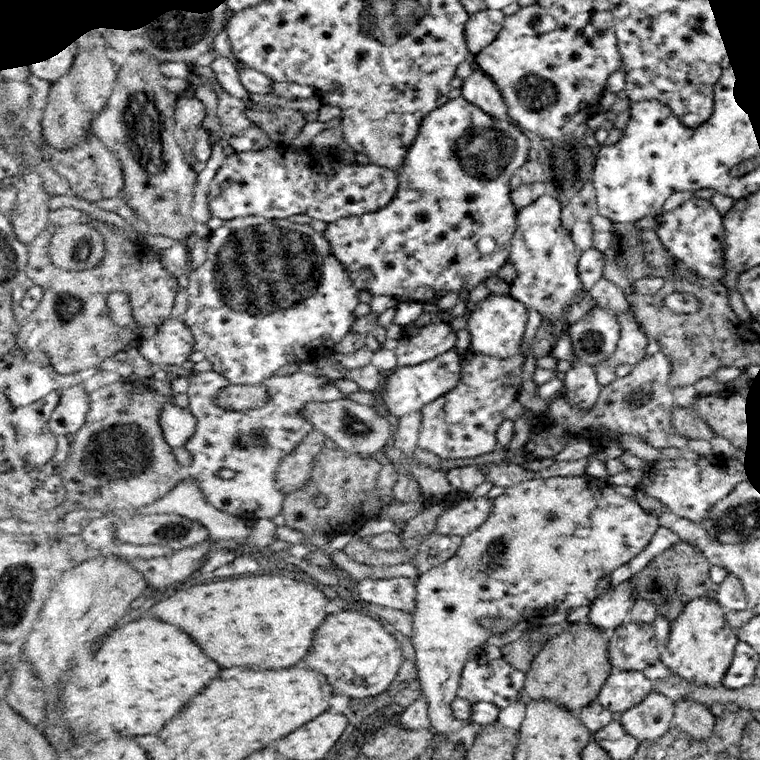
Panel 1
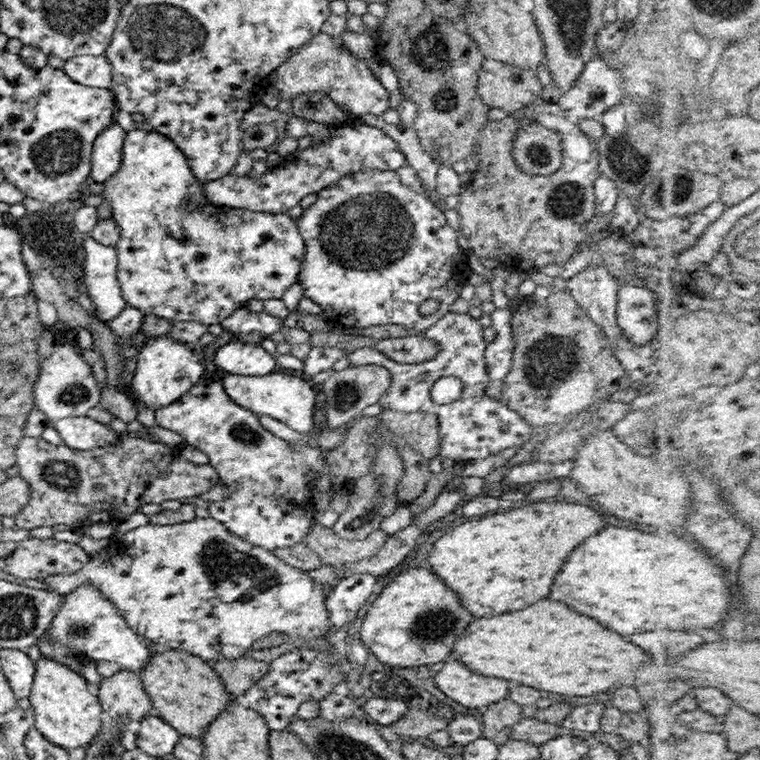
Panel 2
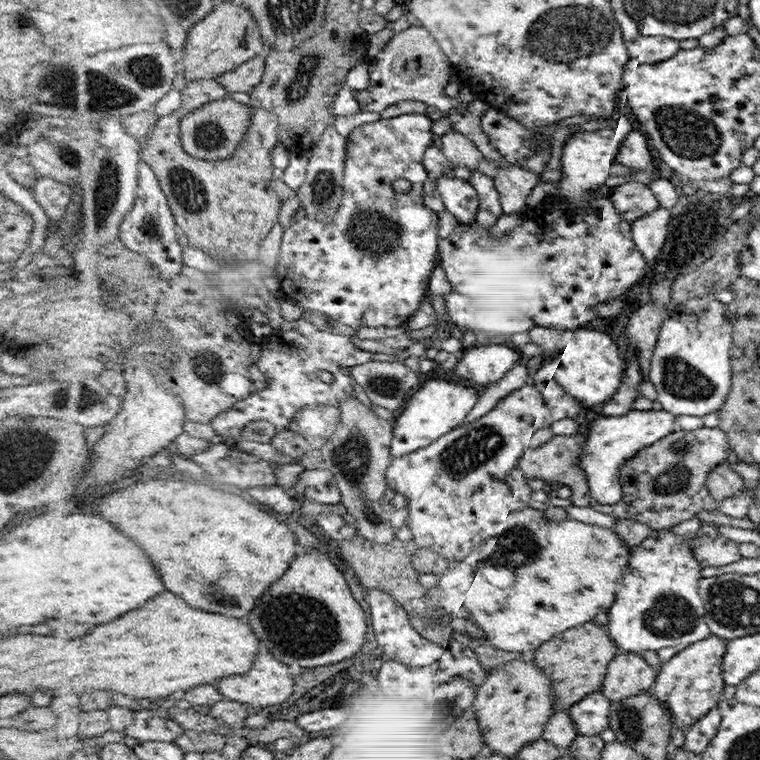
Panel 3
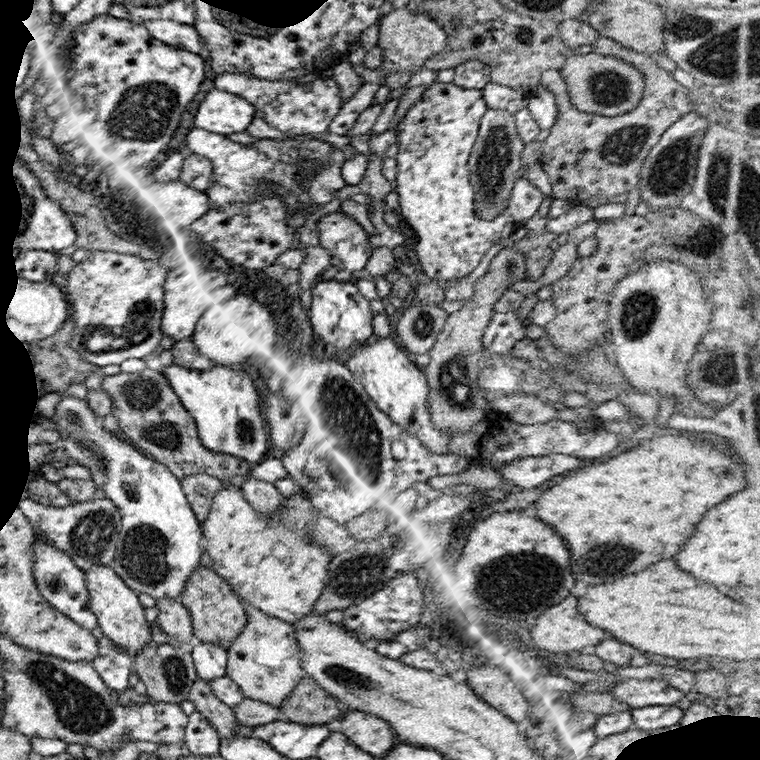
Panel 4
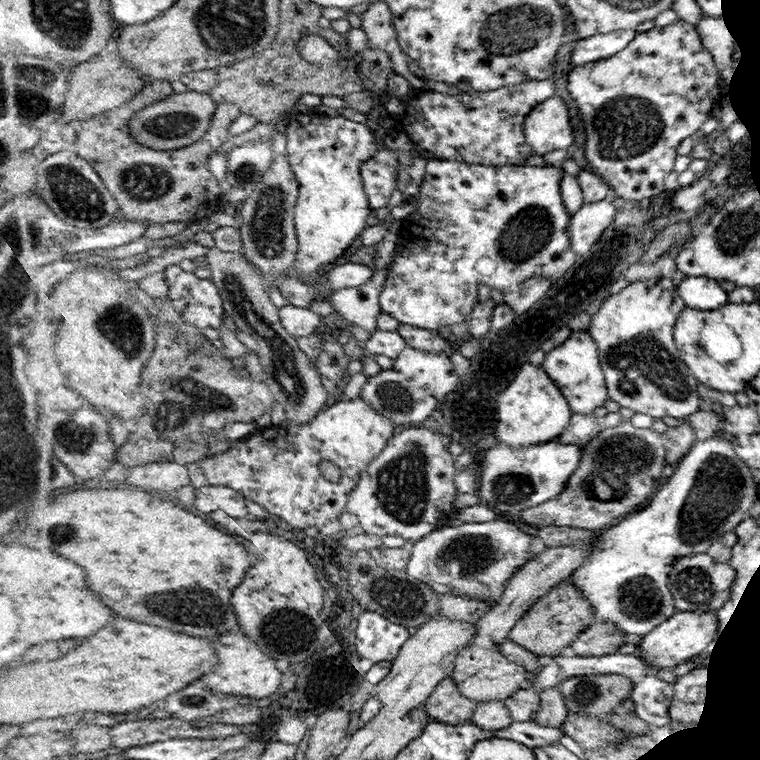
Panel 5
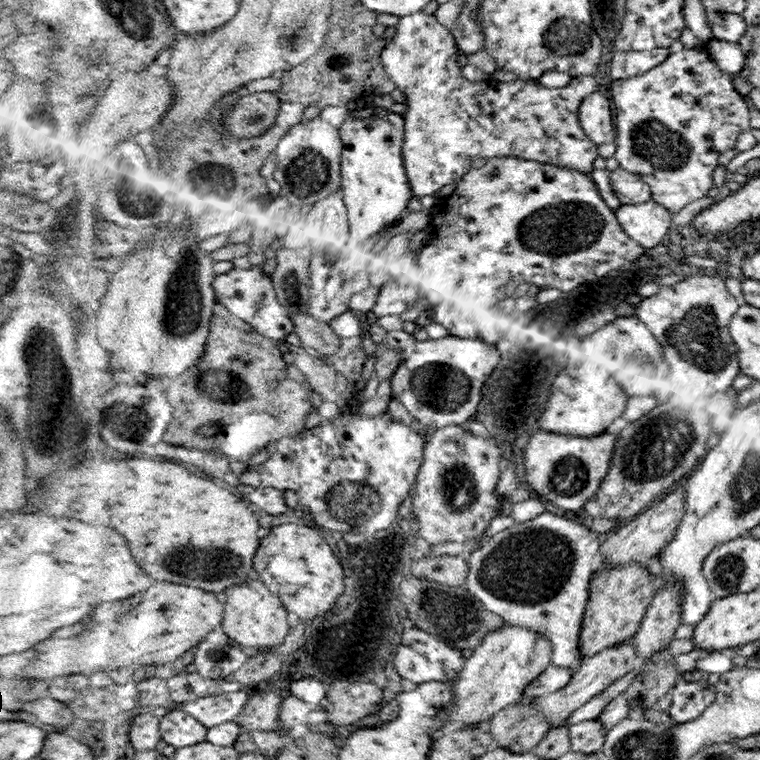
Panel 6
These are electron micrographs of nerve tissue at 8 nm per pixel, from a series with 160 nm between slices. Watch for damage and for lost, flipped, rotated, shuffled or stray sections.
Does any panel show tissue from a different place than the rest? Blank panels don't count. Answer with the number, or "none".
none

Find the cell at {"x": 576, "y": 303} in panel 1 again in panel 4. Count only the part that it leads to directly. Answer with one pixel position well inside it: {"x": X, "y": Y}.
{"x": 188, "y": 206}

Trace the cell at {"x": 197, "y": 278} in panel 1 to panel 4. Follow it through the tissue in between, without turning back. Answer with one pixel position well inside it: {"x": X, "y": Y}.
{"x": 440, "y": 129}

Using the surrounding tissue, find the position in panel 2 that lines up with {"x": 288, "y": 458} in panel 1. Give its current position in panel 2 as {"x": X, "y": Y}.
{"x": 406, "y": 418}

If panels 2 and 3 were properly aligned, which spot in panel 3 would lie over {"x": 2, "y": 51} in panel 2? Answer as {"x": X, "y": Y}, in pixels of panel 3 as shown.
{"x": 744, "y": 33}

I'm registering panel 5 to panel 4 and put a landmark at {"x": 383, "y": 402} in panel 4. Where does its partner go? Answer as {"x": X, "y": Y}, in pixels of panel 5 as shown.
{"x": 377, "y": 441}

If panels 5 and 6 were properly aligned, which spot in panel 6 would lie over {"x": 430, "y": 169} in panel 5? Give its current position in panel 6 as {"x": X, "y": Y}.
{"x": 482, "y": 160}

